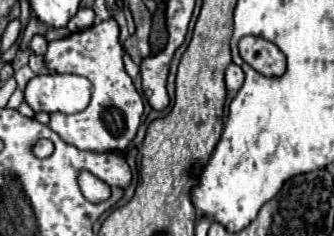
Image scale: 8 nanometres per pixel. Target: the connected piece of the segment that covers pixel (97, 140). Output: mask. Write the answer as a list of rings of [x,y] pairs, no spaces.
[[[105,20],[97,26],[49,42],[45,54],[47,68],[57,74],[79,74],[93,84],[89,106],[77,114],[51,114],[49,128],[67,144],[89,152],[123,152],[137,134],[143,114],[143,100],[123,68],[123,48],[119,44],[119,26],[115,20]]]

